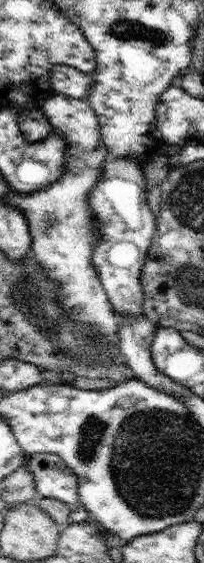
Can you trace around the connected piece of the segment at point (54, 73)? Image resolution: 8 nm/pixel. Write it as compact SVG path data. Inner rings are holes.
M56 64L51 69L50 86L55 93L85 99L92 90L92 74L66 64Z

